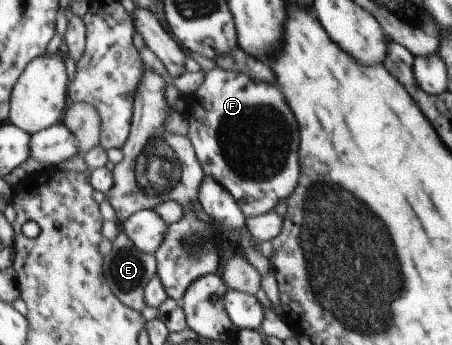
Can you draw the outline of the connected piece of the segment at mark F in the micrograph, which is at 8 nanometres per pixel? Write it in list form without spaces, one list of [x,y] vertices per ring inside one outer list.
[[[221,68],[205,71],[205,81],[187,100],[191,113],[185,113],[190,123],[188,133],[195,153],[203,167],[203,173],[219,181],[237,201],[245,218],[263,215],[274,210],[279,201],[287,199],[295,191],[299,179],[299,129],[293,113],[289,113],[281,91],[269,83],[255,81],[243,73]]]

